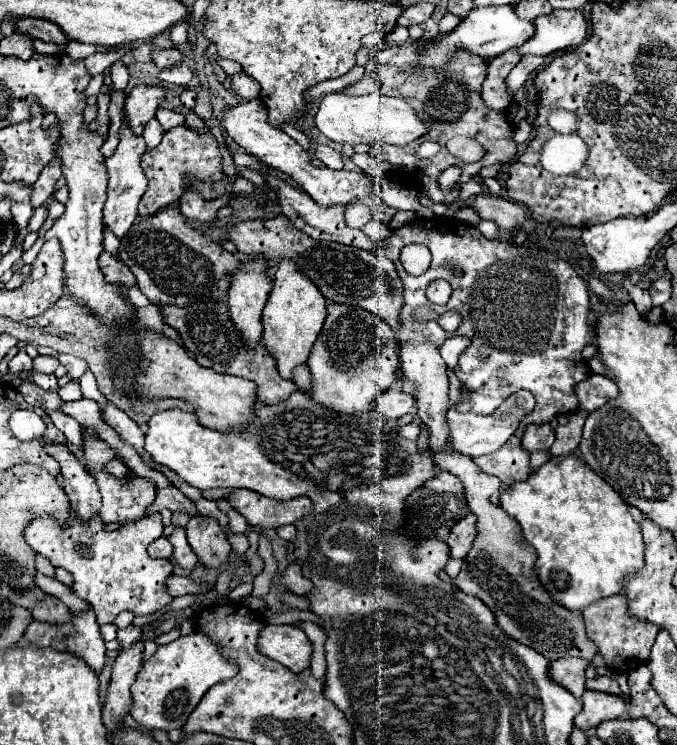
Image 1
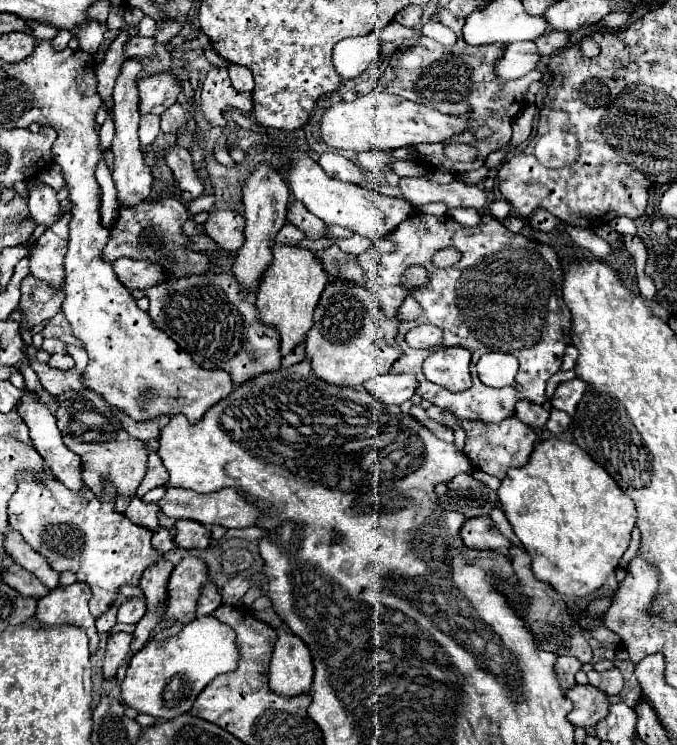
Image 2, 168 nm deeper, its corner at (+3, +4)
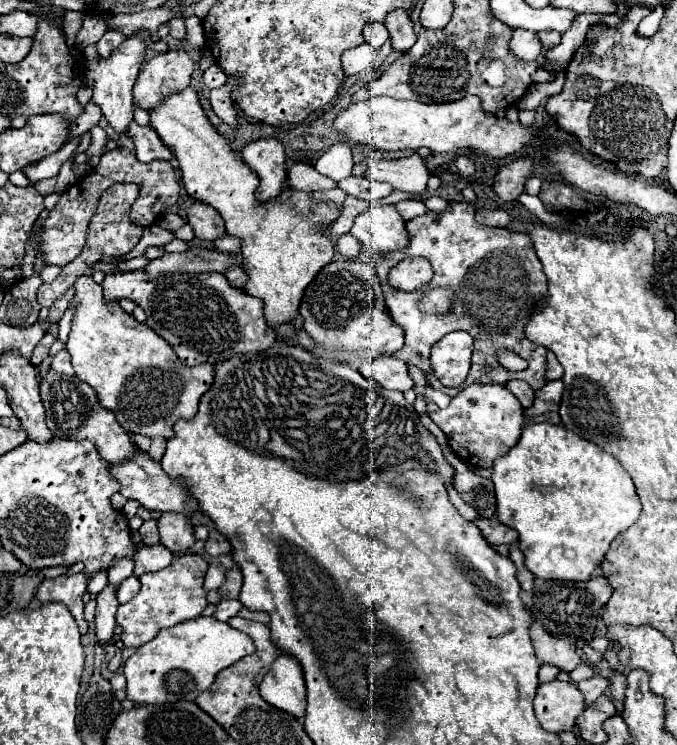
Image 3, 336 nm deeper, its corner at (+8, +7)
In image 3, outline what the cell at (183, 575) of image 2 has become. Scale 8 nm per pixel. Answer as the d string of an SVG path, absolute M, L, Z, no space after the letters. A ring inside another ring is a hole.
M184 555L180 559L174 559L166 569L142 575L140 593L128 603L120 605L116 613L116 623L122 627L120 639L124 647L136 649L148 643L150 639L154 639L160 629L182 623L184 619L198 617L202 609L208 605L206 591L202 587L206 569L208 569L208 563L202 555Z

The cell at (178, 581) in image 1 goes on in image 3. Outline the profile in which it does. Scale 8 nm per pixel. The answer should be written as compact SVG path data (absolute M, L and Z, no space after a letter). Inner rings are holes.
M132 531L132 541L136 541L136 547L138 547L138 551L134 555L134 563L136 563L134 575L138 575L138 577L144 575L144 573L160 571L160 569L168 567L174 559L174 555L166 547L162 547L160 543L152 545L152 547L144 545L138 531Z

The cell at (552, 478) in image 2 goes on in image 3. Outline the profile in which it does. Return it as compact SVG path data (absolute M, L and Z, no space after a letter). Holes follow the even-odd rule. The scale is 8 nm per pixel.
M548 421L522 427L516 447L494 459L492 481L498 499L496 517L500 523L518 531L518 545L524 553L524 563L540 579L590 579L600 559L604 559L612 539L630 527L642 511L630 473L624 471L612 455L582 435L578 437L574 431L568 431L564 425L552 425Z

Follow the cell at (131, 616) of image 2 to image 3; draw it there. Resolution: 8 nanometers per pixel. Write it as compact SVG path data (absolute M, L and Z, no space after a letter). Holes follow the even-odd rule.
M130 575L128 579L124 579L118 587L118 601L120 603L128 603L136 593L140 591L140 581L136 575Z

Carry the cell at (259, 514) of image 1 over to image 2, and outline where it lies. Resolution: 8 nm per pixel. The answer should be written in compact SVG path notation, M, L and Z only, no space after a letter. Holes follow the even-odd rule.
M167 488L167 494L159 500L161 512L171 516L171 518L189 518L189 520L197 520L205 526L211 524L221 524L225 528L249 528L255 526L261 510L251 504L239 490L235 488L221 488L217 492L209 492L209 494L199 494L193 490L185 490L185 488Z

